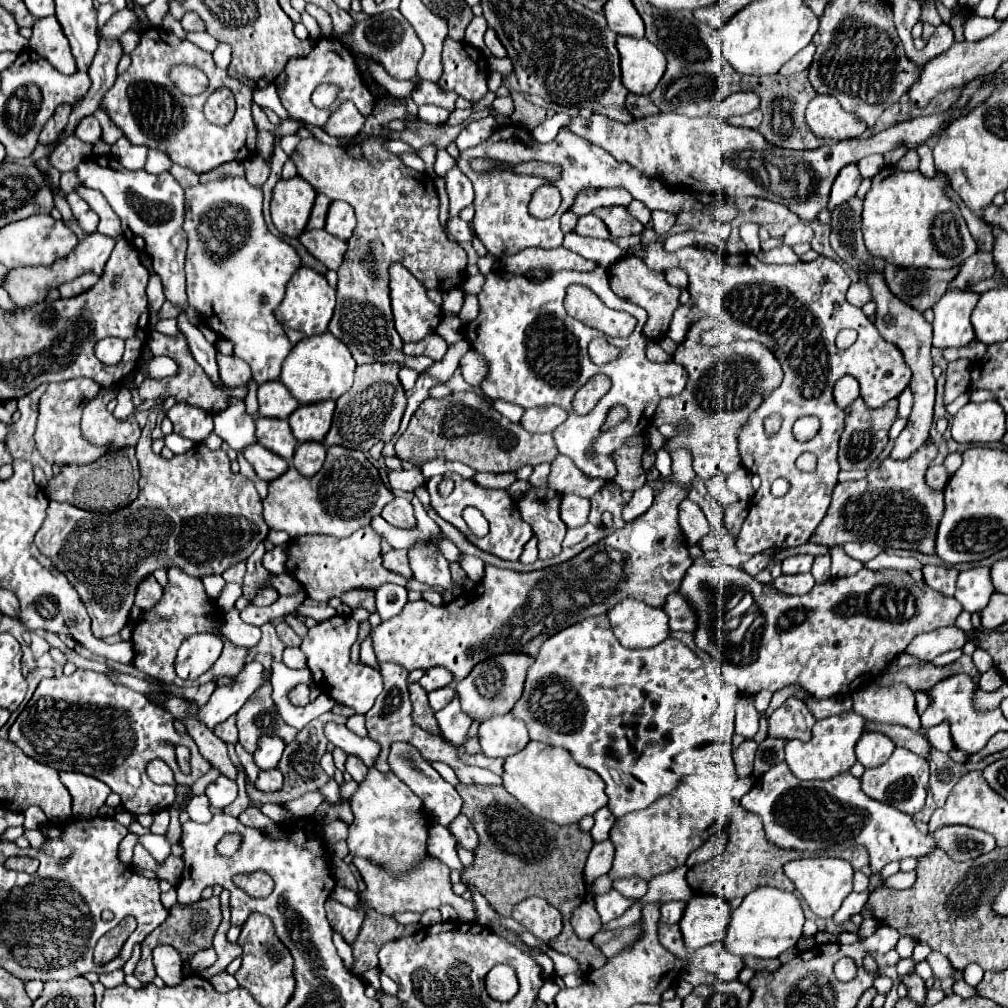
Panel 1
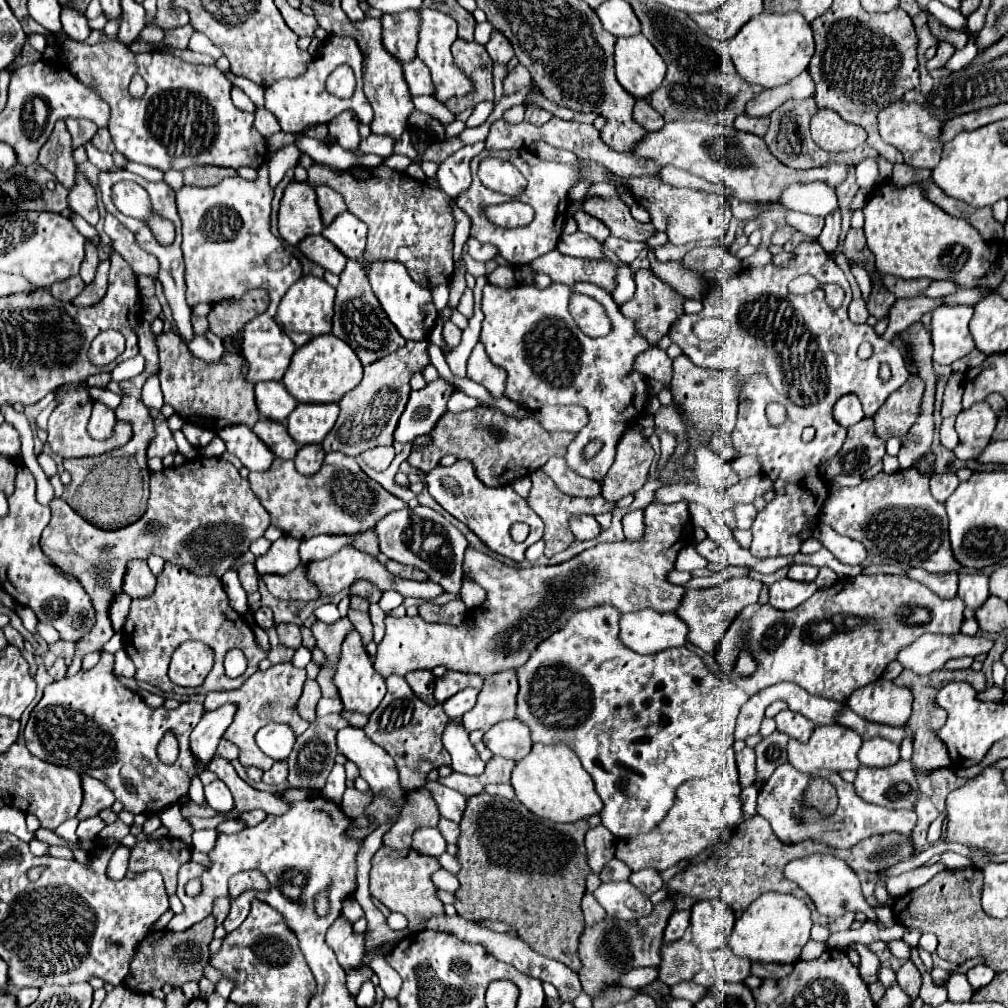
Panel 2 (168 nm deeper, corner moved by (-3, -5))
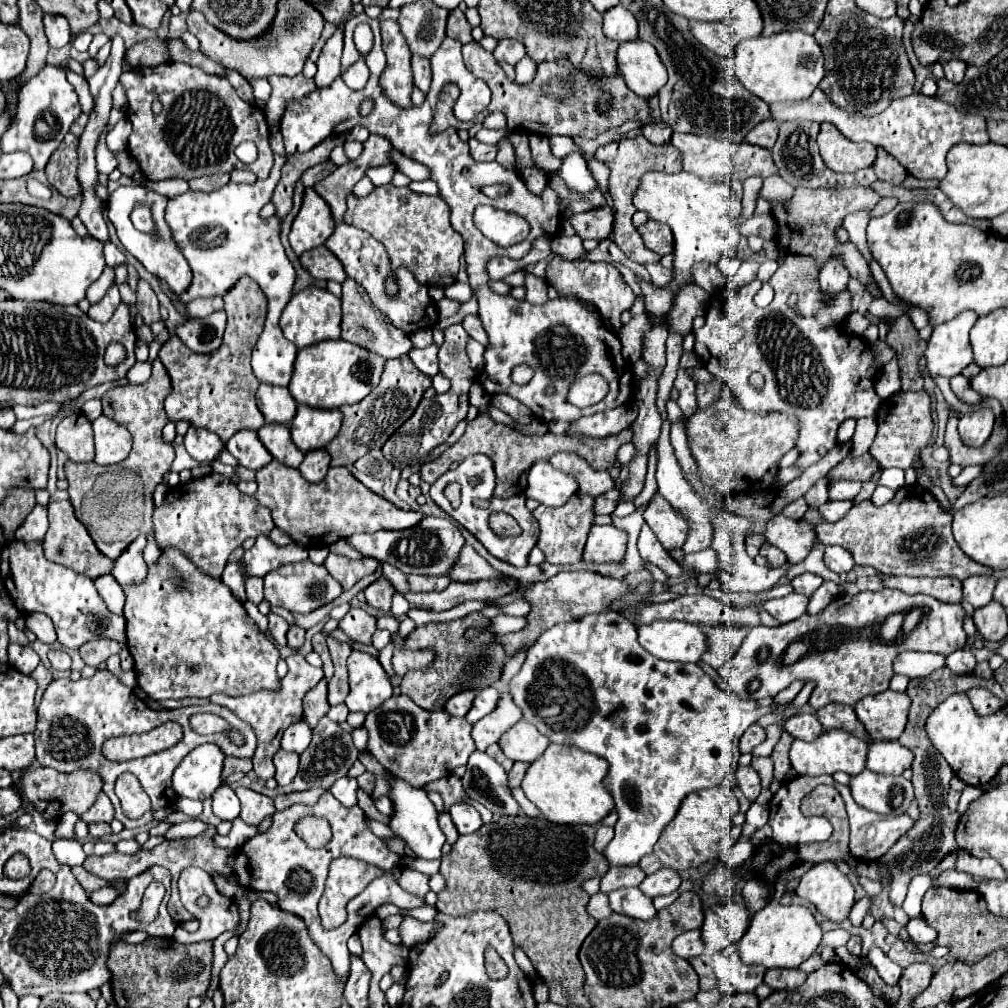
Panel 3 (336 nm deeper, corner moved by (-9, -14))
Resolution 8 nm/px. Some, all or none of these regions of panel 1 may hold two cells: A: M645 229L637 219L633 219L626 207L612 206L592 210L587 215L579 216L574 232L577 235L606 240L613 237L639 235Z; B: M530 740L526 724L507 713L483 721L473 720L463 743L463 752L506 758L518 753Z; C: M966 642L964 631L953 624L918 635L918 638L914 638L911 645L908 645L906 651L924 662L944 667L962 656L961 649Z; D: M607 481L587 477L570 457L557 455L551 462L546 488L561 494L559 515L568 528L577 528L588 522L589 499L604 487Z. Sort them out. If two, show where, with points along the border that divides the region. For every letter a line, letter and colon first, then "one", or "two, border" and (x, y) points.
A: two, border (591, 212), (605, 225), (610, 234)
B: two, border (481, 721), (477, 728), (477, 739), (481, 751)
C: two, border (960, 650), (952, 649), (942, 652), (930, 661)
D: two, border (561, 494), (572, 493), (588, 499)

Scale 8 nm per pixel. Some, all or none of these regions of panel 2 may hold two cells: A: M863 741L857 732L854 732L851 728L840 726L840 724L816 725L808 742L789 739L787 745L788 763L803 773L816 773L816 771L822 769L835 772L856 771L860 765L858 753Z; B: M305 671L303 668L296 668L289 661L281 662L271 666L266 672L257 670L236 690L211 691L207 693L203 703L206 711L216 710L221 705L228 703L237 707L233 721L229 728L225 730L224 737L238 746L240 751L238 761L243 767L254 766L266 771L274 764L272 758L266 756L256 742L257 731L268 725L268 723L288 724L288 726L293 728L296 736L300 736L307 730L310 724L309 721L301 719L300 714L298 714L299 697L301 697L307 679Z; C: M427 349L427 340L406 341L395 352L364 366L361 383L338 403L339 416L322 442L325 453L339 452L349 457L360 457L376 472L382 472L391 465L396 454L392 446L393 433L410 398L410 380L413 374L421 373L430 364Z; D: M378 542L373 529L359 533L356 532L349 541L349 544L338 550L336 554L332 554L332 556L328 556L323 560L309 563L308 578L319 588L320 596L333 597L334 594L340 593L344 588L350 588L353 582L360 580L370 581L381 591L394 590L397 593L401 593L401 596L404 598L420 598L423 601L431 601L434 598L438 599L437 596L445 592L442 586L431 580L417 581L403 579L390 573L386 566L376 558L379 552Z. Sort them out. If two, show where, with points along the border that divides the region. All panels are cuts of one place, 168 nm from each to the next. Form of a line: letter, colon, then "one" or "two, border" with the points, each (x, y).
A: one
B: one
C: two, border (391, 445), (378, 445), (366, 449), (360, 456)
D: two, border (348, 544), (360, 551), (375, 556)

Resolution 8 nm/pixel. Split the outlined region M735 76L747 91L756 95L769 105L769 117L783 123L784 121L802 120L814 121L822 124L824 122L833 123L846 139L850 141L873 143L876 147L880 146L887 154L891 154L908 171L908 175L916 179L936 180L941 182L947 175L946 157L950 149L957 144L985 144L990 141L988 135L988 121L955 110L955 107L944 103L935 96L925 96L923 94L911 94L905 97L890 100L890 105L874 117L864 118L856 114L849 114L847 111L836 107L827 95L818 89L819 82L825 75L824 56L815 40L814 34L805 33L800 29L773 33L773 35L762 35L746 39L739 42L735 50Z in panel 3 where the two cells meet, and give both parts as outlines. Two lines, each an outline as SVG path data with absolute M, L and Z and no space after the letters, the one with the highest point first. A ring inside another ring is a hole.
M800 29L762 35L739 42L735 50L735 76L747 91L768 105L809 98L825 75L824 56L814 34Z
M814 89L812 95L802 101L775 102L769 105L769 117L784 121L802 120L822 124L833 123L846 139L850 141L873 143L891 154L916 179L936 180L941 182L947 175L946 157L950 149L957 144L985 144L990 141L988 121L955 110L935 96L911 94L890 100L890 105L874 117L864 118L836 107L821 89Z

